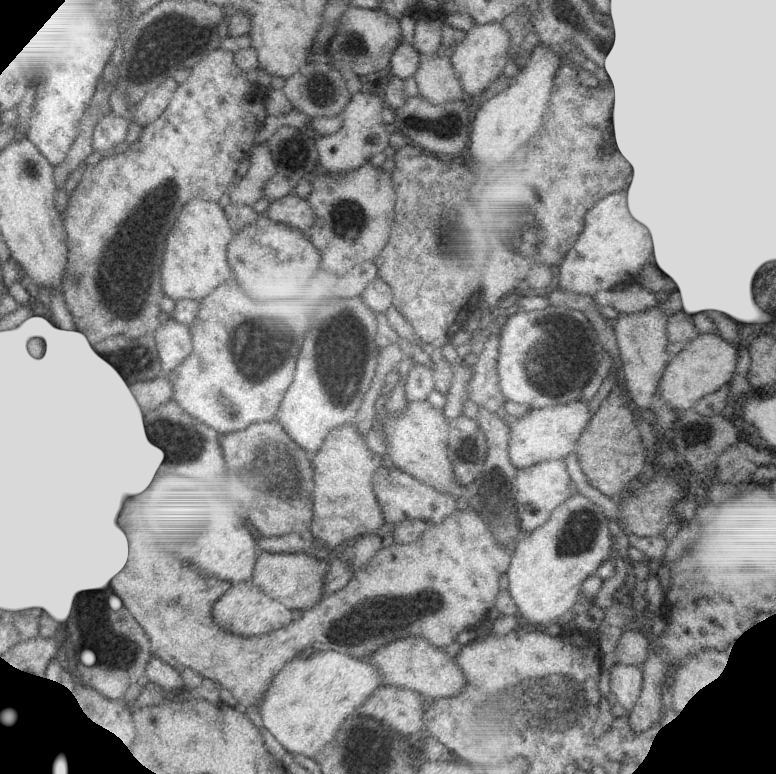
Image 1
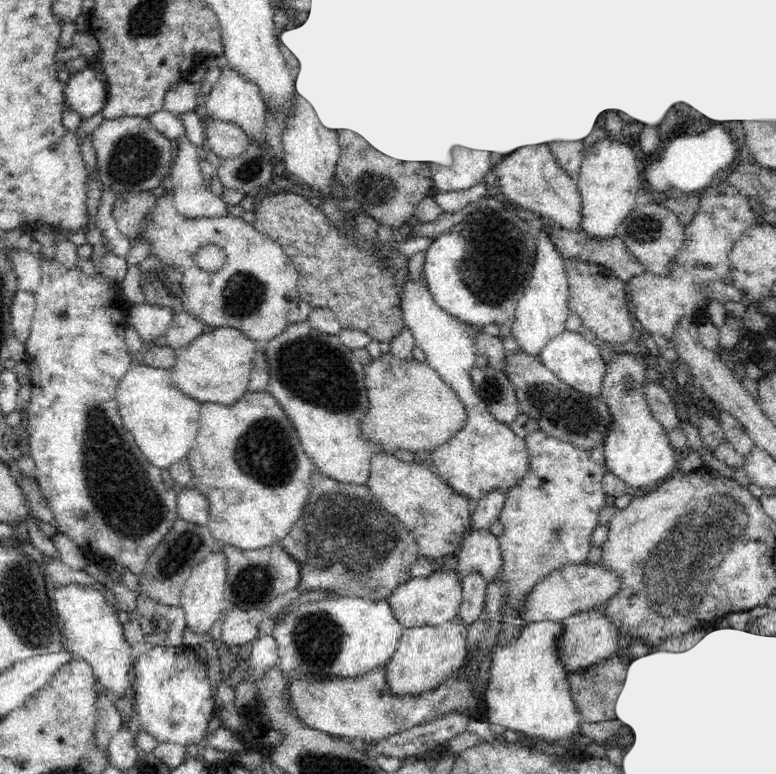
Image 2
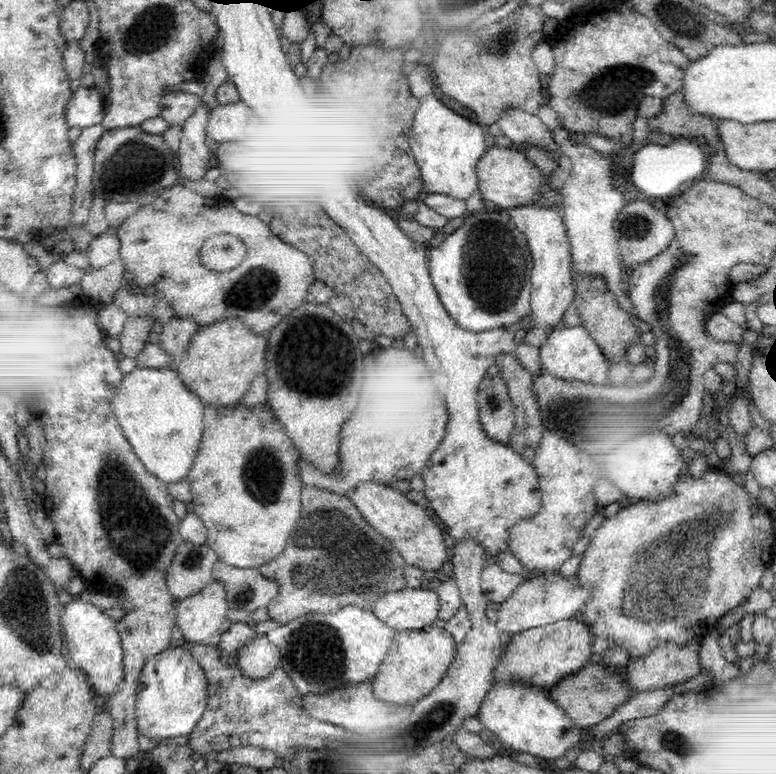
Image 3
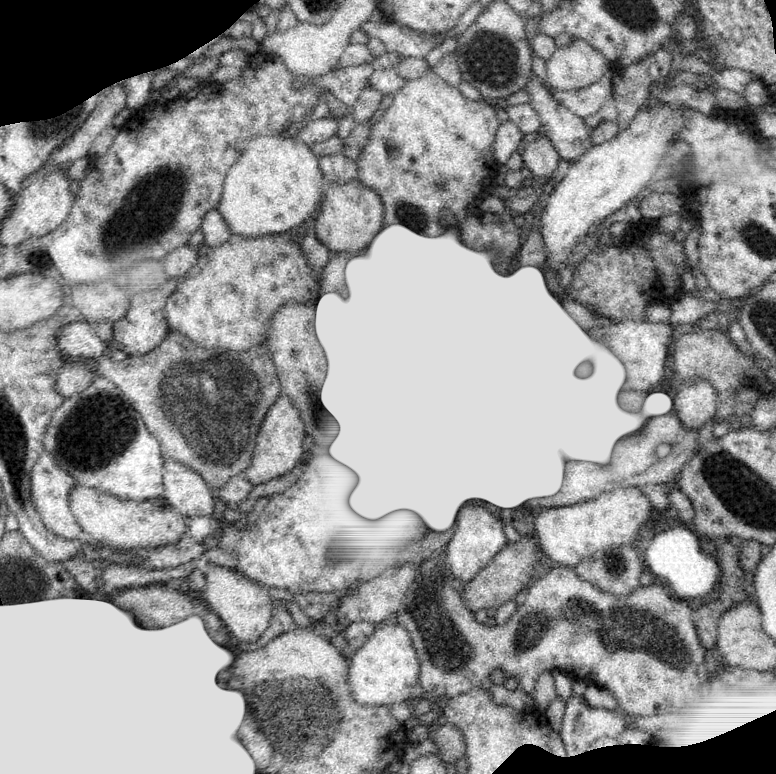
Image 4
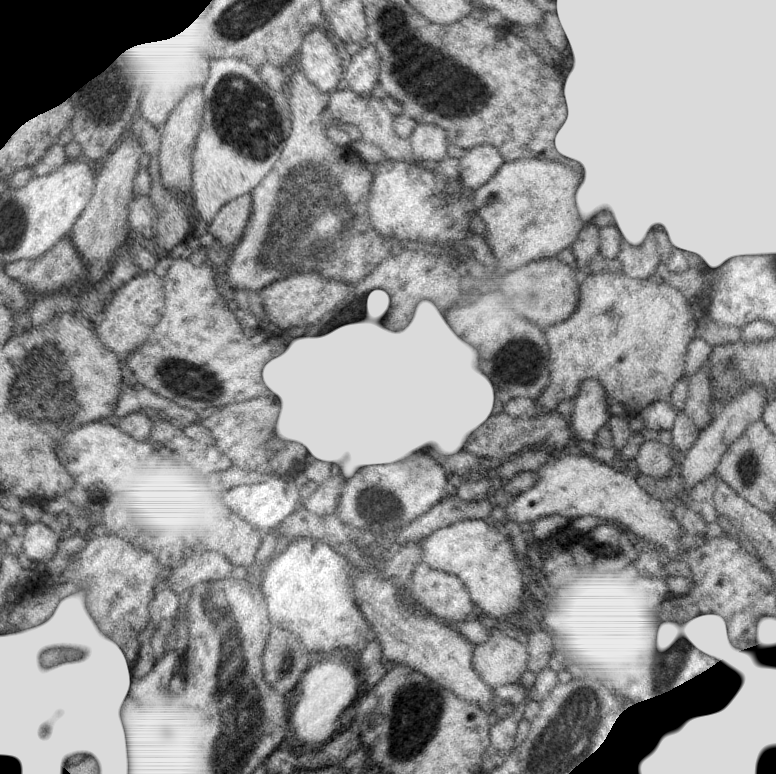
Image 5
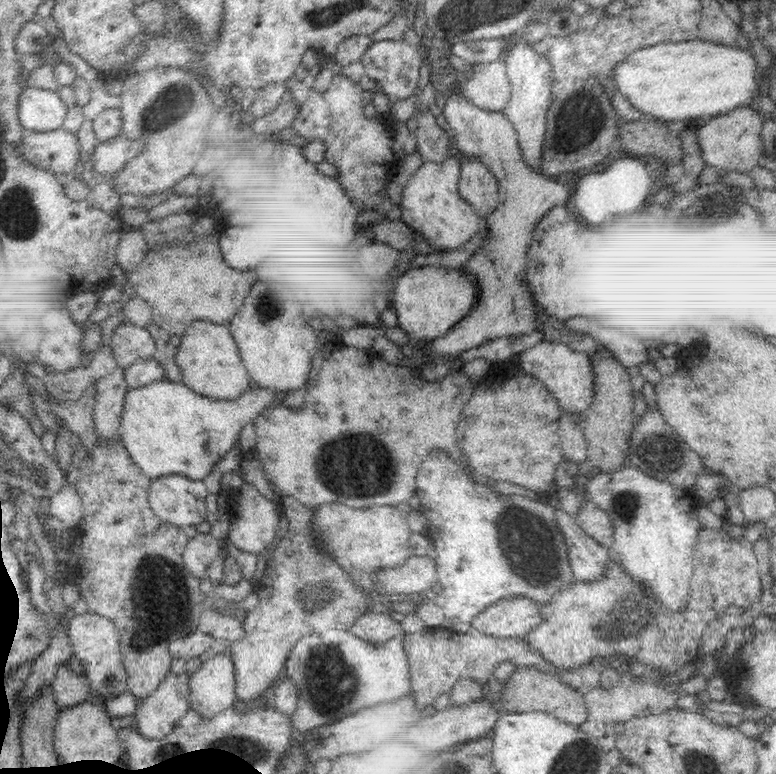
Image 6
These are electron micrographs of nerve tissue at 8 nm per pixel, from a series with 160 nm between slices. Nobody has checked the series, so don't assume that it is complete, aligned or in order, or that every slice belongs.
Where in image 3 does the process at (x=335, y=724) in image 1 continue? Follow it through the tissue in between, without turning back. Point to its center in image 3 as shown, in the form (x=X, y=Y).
(x=523, y=718)

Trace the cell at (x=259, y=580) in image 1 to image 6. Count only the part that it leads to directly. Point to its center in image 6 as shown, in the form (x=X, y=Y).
(x=374, y=630)

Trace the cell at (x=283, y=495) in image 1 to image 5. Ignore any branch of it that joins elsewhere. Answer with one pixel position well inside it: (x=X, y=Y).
(x=310, y=211)

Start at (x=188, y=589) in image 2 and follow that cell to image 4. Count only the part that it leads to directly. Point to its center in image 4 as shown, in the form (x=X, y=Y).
(x=99, y=302)

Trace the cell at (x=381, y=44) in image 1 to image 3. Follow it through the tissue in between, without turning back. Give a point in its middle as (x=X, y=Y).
(x=130, y=165)

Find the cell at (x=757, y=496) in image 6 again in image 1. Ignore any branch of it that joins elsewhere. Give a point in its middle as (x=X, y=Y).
(x=626, y=683)

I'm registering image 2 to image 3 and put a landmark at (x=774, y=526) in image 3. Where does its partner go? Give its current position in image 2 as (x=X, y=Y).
(x=770, y=538)

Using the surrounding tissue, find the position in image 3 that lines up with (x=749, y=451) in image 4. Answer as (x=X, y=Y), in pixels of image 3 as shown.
(x=559, y=77)

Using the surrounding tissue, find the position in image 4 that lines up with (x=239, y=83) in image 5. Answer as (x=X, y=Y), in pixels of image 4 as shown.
(x=58, y=434)

